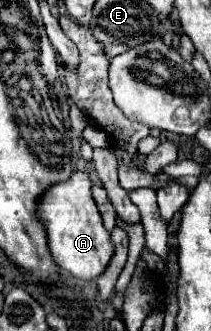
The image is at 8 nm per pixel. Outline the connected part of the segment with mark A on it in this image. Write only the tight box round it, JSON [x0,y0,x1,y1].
[37,171,113,281]

